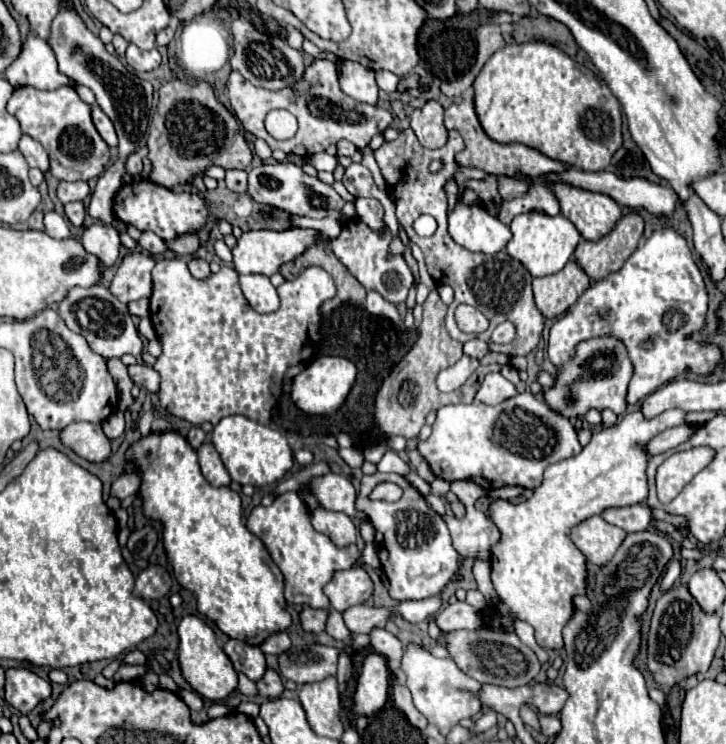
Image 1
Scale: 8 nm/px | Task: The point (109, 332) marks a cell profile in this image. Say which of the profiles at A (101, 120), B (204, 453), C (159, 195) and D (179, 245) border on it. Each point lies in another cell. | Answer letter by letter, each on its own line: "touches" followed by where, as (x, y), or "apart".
A: apart
B: apart
C: apart
D: apart

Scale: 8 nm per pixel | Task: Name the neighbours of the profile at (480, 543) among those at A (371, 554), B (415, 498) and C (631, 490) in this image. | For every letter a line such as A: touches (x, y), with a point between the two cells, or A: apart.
A: apart
B: touches (451, 537)
C: touches (499, 534)

